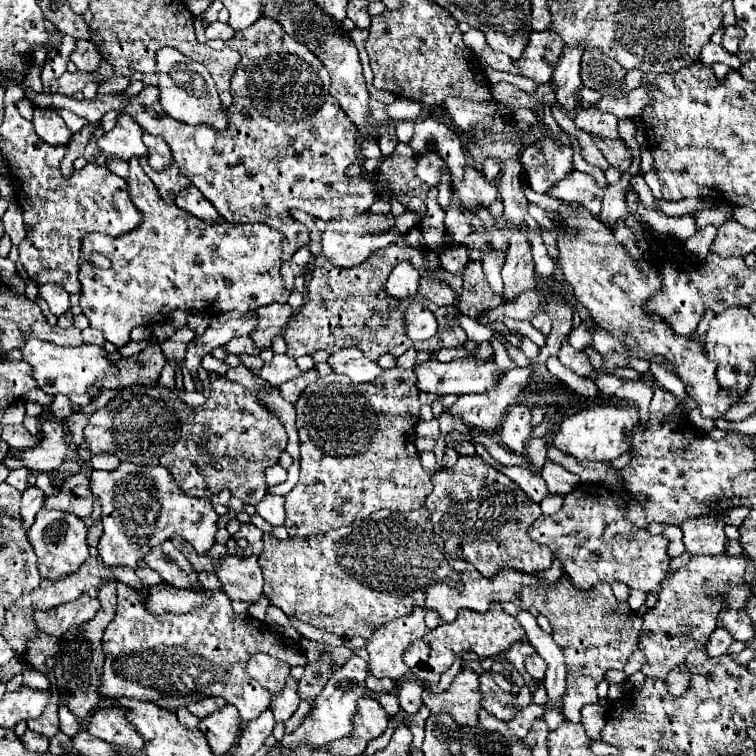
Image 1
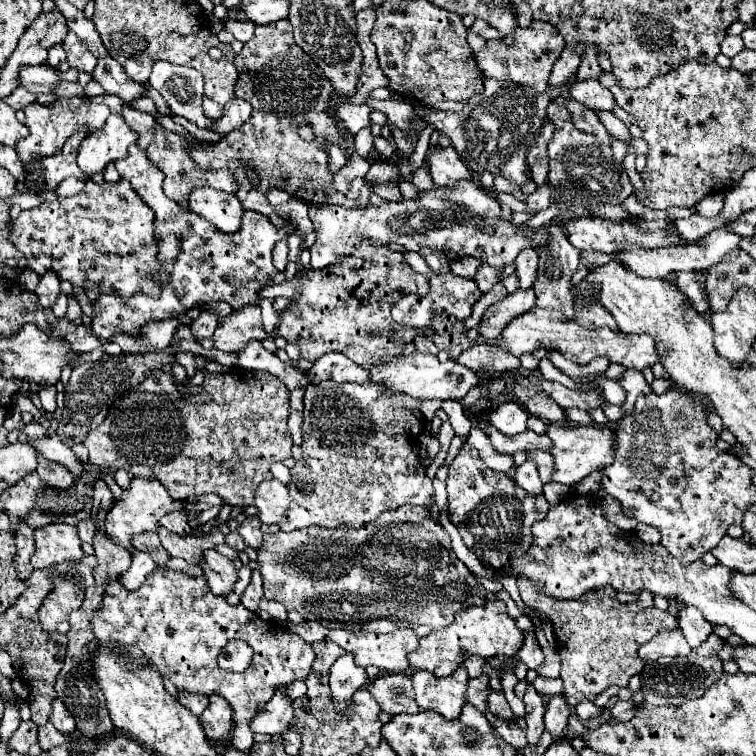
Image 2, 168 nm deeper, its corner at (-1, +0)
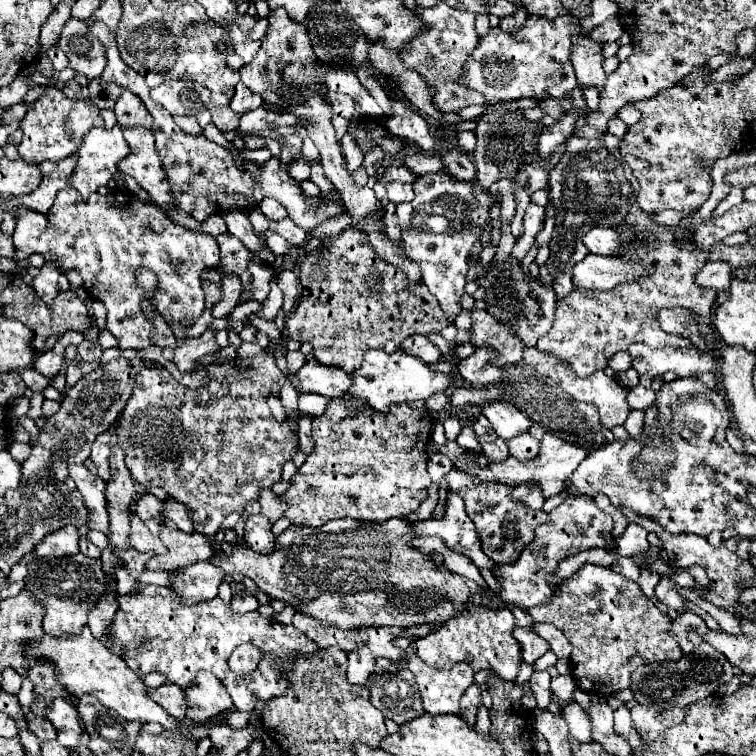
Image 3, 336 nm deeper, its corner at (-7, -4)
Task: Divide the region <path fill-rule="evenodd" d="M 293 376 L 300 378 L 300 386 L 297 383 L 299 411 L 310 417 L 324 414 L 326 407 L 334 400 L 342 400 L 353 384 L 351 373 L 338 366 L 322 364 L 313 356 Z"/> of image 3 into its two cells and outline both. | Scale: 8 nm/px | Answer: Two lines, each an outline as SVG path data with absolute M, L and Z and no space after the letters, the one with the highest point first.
M313 356L308 357L293 376L300 378L300 386L297 383L299 392L314 393L333 400L342 400L353 384L351 373L338 366L322 364Z
M298 393L298 408L302 415L310 415L310 417L320 416L324 414L334 400L319 396L314 393Z

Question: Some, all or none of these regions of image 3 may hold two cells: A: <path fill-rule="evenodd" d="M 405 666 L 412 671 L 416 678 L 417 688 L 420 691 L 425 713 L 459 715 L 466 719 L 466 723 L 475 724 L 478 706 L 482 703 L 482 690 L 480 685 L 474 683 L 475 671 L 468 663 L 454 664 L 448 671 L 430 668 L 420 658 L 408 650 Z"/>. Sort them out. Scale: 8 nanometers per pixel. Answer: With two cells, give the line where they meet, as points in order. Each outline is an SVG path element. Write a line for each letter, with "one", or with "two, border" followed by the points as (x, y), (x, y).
A: two, border (473, 683), (459, 700), (459, 714)

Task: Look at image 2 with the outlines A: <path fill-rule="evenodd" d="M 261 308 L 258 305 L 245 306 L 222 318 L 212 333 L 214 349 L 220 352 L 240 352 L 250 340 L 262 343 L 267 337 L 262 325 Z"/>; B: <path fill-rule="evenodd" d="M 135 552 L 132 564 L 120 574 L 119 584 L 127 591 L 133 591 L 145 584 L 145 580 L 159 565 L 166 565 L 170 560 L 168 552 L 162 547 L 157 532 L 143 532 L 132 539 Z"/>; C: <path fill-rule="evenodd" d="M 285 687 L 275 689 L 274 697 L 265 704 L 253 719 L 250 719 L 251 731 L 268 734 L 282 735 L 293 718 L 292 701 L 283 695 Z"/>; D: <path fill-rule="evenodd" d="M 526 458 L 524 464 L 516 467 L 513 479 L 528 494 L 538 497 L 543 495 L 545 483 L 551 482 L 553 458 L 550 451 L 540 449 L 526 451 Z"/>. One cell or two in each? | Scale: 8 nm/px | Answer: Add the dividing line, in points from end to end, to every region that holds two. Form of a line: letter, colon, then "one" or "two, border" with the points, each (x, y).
A: one
B: two, border (135, 551), (145, 551), (157, 566)
C: one
D: two, border (527, 460), (530, 459), (536, 464), (537, 473), (544, 483)

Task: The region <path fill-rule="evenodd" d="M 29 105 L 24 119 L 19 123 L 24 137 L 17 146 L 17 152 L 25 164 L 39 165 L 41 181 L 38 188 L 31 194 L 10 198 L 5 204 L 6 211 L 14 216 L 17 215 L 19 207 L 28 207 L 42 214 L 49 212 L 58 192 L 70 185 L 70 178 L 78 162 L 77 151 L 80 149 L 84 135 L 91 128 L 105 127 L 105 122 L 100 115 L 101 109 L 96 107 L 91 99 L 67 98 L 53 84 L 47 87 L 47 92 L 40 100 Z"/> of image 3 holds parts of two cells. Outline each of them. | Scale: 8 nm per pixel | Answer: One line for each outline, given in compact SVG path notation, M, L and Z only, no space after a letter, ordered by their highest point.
M53 84L47 87L47 92L40 100L29 104L24 119L19 123L23 131L22 140L17 146L19 157L25 164L42 164L42 162L56 162L68 158L80 149L84 135L95 127L105 127L105 122L100 115L101 109L93 104L91 99L73 100Z
M77 153L56 162L47 161L39 164L41 181L38 188L26 196L10 198L5 209L16 216L19 207L28 207L35 212L45 214L50 211L55 198L63 188L70 185L70 178L78 162Z

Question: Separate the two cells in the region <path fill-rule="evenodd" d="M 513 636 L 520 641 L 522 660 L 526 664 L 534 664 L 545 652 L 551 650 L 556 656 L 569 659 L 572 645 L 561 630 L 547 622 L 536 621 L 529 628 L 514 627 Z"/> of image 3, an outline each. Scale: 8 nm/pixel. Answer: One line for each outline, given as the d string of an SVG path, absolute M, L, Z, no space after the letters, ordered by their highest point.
M536 621L535 624L532 624L531 629L538 636L549 642L550 650L558 656L558 659L569 659L572 645L569 644L568 639L566 639L561 630L558 630L553 624L542 621Z
M514 627L513 636L520 641L522 650L522 660L526 664L534 664L538 658L542 657L545 652L550 650L549 642L544 640L528 628Z

